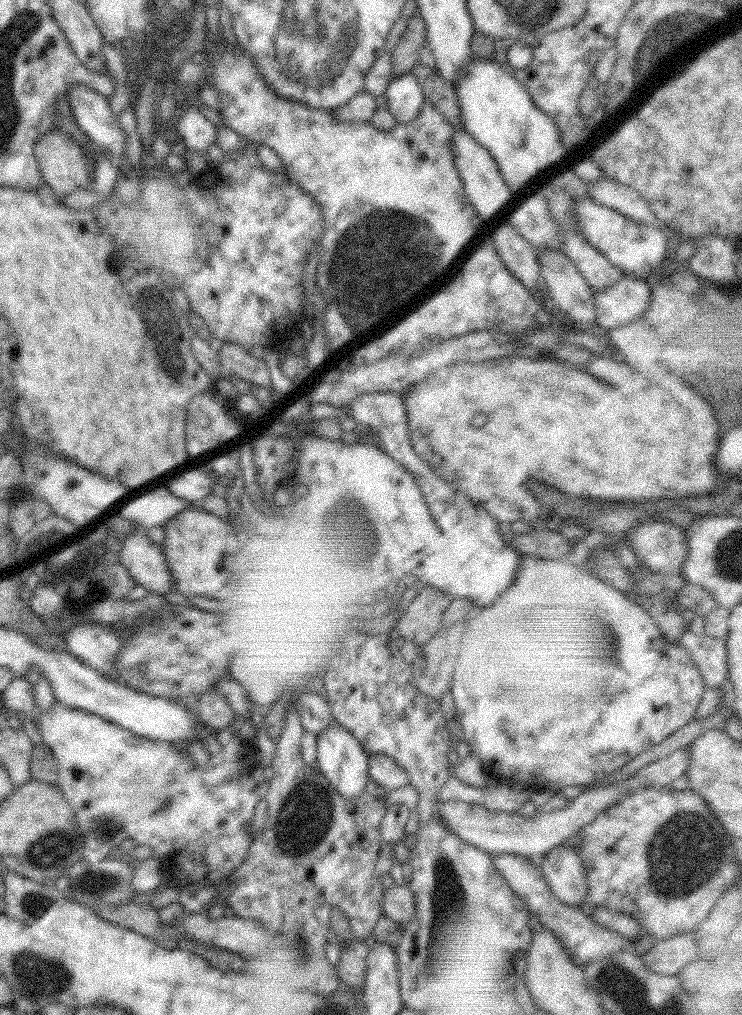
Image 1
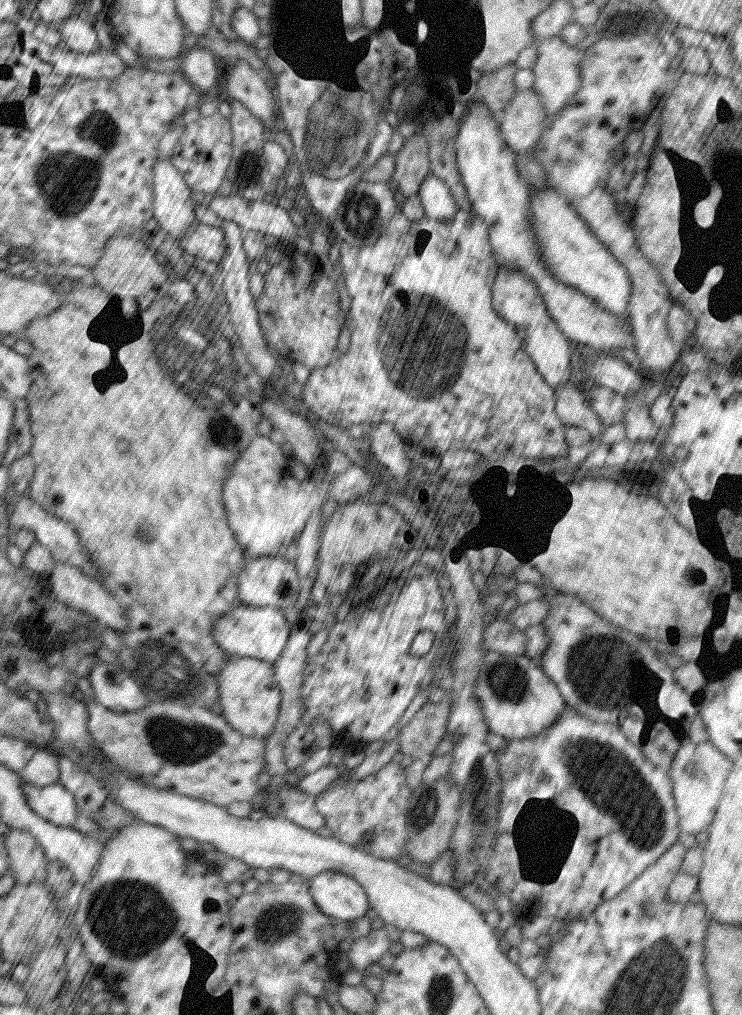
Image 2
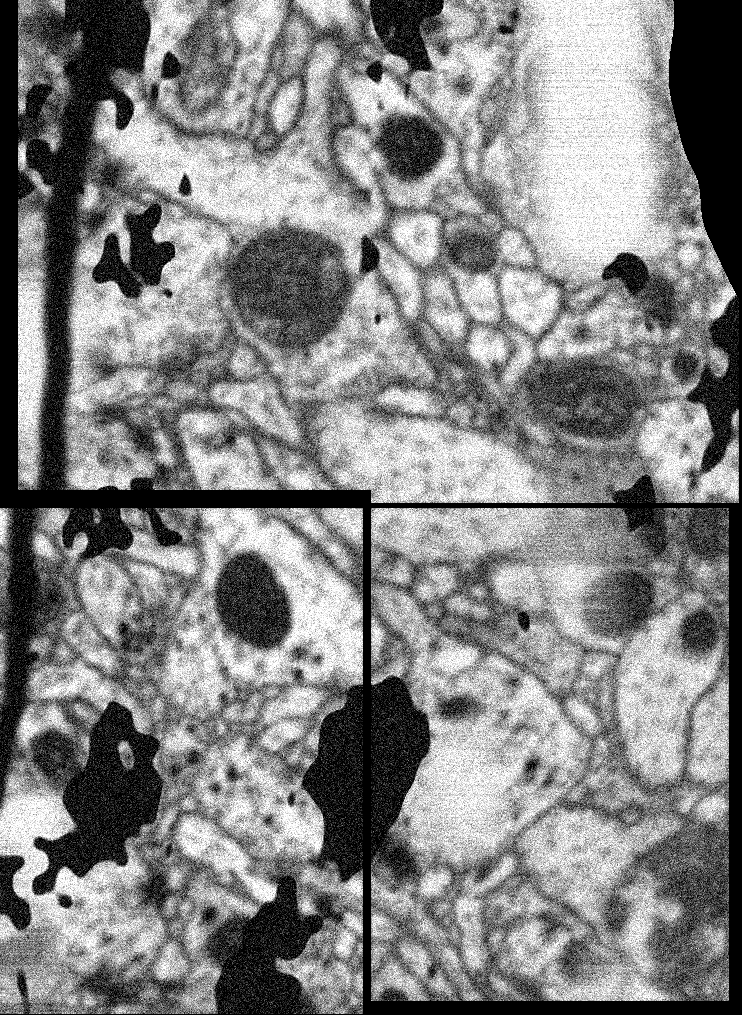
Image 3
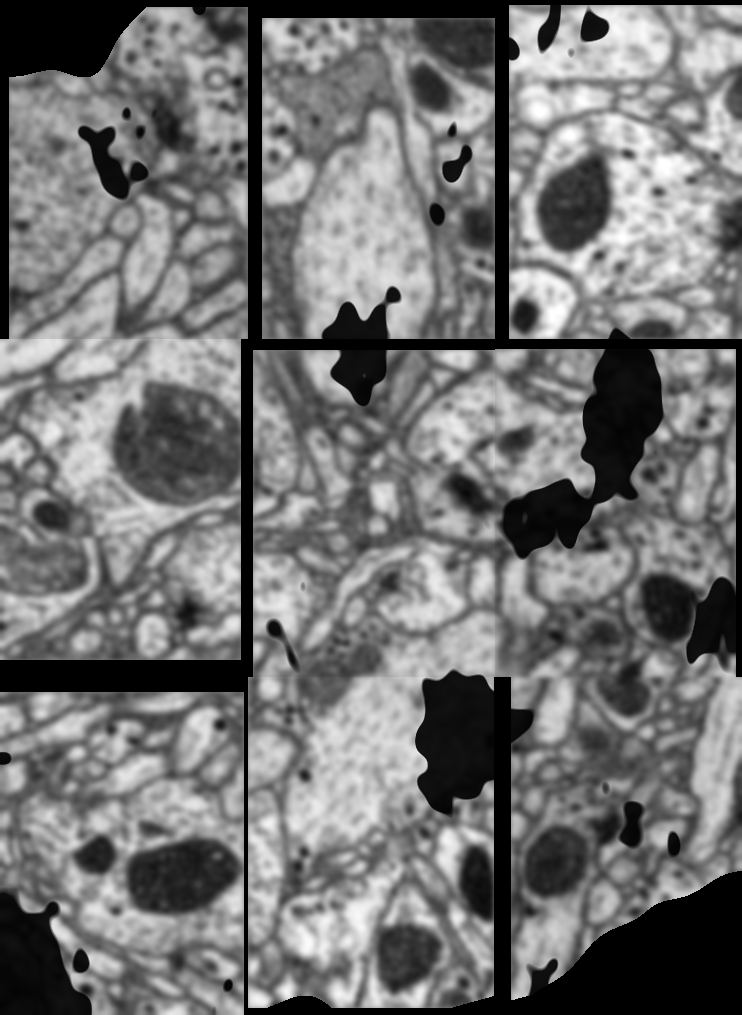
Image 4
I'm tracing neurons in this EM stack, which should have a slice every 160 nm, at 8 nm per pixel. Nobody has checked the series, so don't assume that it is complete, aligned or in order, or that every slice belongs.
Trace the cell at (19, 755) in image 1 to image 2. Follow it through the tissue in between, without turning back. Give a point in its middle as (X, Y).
(28, 861)

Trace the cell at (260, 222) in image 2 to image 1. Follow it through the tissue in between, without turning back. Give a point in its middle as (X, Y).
(196, 131)

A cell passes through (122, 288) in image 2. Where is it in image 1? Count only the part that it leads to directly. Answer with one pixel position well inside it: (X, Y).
(63, 163)

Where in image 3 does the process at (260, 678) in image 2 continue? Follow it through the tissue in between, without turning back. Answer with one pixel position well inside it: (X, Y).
(111, 599)

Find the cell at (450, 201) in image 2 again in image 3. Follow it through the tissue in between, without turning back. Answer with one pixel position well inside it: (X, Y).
(284, 110)

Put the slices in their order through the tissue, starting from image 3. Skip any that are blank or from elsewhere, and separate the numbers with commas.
3, 1, 4, 2

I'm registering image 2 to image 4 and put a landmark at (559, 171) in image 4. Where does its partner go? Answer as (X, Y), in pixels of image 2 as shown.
(627, 766)

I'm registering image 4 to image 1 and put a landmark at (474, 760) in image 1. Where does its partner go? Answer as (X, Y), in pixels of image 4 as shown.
(722, 269)

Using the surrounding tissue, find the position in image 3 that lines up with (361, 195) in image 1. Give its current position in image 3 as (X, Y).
(255, 213)

